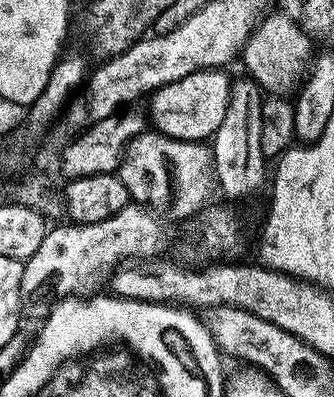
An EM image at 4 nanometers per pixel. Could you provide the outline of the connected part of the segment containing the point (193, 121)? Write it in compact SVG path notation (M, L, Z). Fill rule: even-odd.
M222 68L201 70L192 76L184 76L179 82L173 82L167 86L161 86L159 90L155 90L148 98L148 102L150 102L148 118L152 123L153 129L157 133L166 134L170 138L178 138L181 142L201 142L213 139L214 133L217 132L224 120L224 112L230 99L230 83L232 78L231 75L228 76L226 73L227 71Z

